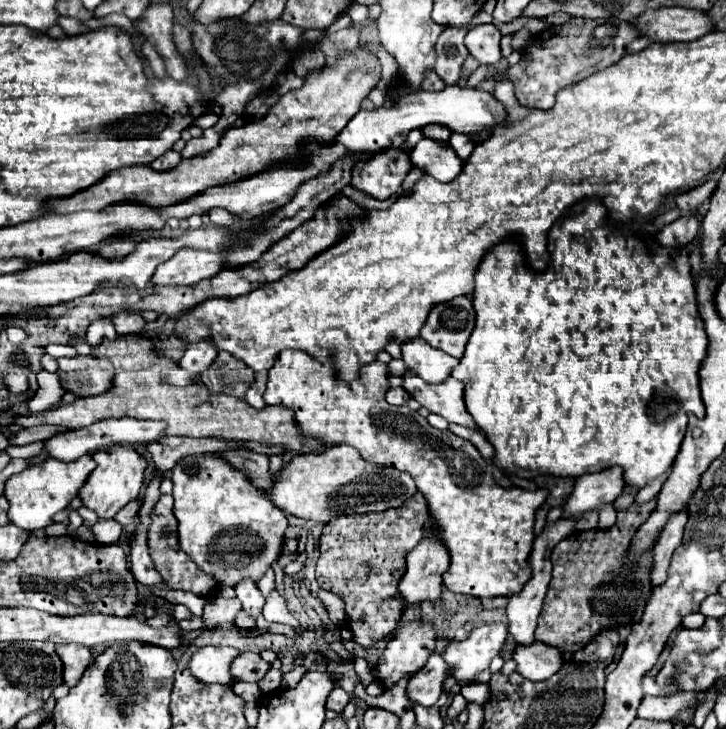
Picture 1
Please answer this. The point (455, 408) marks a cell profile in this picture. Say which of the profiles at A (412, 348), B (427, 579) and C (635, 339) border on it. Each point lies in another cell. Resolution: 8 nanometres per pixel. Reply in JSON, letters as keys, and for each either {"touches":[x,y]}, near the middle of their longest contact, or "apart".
{"A":{"touches":[425,380]},"B":"apart","C":{"touches":[464,400]}}

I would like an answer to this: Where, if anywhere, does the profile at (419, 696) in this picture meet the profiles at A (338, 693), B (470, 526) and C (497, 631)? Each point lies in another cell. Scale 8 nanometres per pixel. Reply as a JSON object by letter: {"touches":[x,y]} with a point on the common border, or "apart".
{"A":"apart","B":"apart","C":{"touches":[448,664]}}

